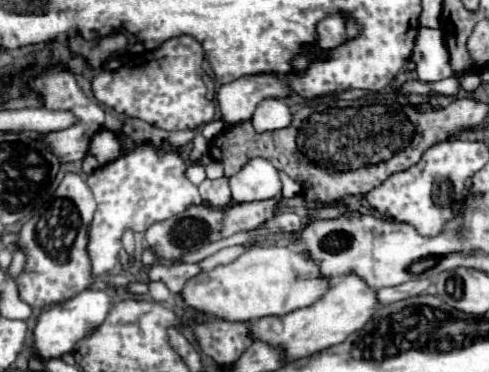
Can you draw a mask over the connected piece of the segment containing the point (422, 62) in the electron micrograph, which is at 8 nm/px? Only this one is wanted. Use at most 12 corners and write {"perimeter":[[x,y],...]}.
{"perimeter":[[420,27],[410,59],[420,81],[452,75],[442,29]]}

